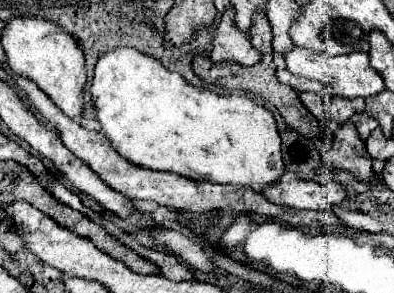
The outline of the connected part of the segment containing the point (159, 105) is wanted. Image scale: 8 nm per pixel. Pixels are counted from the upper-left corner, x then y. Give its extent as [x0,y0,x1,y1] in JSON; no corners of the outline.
[89,46,346,210]

